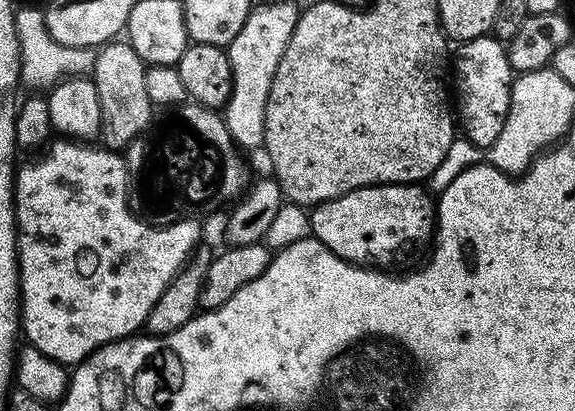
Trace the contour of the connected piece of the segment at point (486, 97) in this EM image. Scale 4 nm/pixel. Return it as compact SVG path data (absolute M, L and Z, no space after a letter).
M492 35L479 36L478 38L463 41L457 48L457 54L452 58L452 68L456 70L456 88L454 84L454 92L459 96L458 116L462 118L460 121L461 129L466 133L465 137L468 142L475 145L481 150L490 148L502 132L502 126L505 124L506 114L509 110L510 94L512 93L512 82L514 73L509 64L507 47L496 37Z

